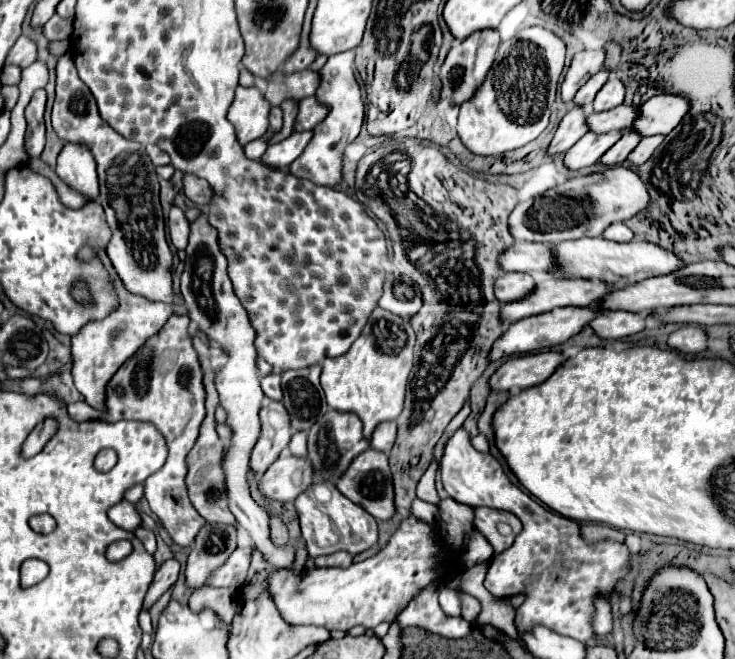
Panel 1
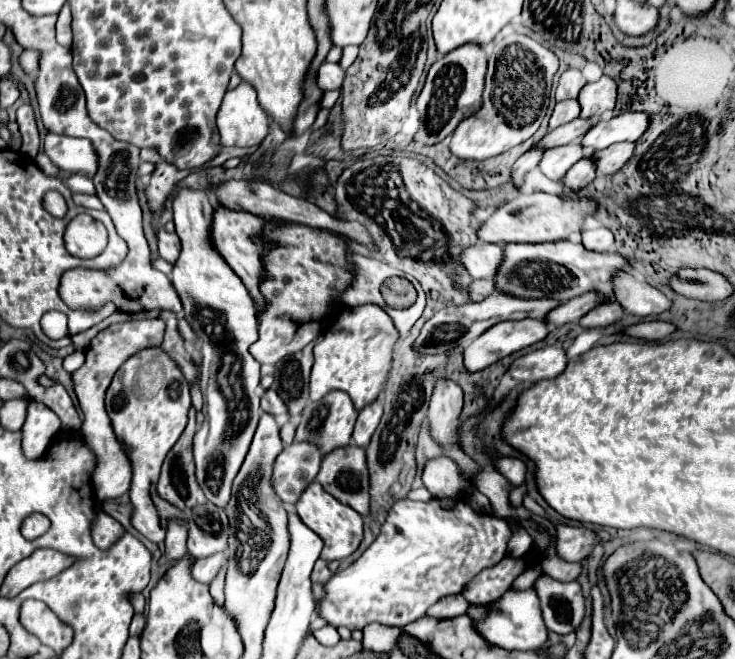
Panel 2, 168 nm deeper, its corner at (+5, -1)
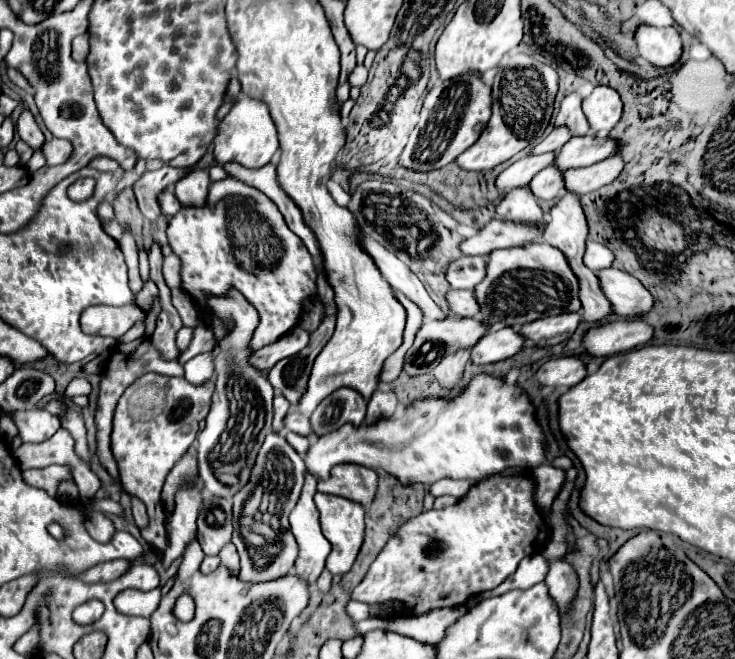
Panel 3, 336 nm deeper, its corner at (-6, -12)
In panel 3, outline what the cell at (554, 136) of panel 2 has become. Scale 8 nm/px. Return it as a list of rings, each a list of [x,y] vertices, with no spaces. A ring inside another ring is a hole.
[[[556,152],[524,156],[522,160],[514,162],[510,168],[506,168],[506,170],[496,178],[496,186],[498,186],[500,190],[506,190],[506,188],[516,188],[516,186],[530,184],[532,176],[536,176],[536,172],[540,172],[542,168],[546,168],[546,166],[552,164],[552,156],[556,156]]]

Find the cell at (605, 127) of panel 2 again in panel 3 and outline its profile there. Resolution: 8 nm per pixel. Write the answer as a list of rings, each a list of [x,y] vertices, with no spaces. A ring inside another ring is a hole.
[[[574,136],[570,142],[566,142],[558,150],[556,166],[560,170],[590,166],[590,164],[596,164],[610,156],[616,156],[618,152],[620,152],[620,144],[616,144],[616,140],[612,140],[610,136],[604,136],[604,138]]]

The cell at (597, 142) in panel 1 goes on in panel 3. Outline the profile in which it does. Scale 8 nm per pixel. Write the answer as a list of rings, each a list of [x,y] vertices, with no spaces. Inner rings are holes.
[[[554,164],[540,170],[530,182],[534,196],[542,198],[542,200],[558,198],[564,192],[564,176],[562,174],[564,172],[560,172],[560,168],[554,168]]]

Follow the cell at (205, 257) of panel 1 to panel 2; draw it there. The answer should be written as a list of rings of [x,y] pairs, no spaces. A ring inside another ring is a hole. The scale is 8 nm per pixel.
[[[179,187],[173,195],[173,219],[183,251],[173,267],[171,281],[181,297],[185,319],[201,339],[203,367],[201,393],[205,421],[193,437],[195,477],[205,497],[217,507],[225,507],[231,495],[231,483],[249,451],[253,429],[261,417],[259,363],[251,357],[249,347],[257,341],[257,309],[243,281],[217,257],[209,245],[209,225],[213,201],[207,191]]]

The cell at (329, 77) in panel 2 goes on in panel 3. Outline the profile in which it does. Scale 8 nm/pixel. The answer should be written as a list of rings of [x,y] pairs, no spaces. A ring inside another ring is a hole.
[[[356,66],[354,70],[352,70],[352,74],[348,76],[348,82],[350,82],[350,86],[354,88],[360,88],[364,82],[366,82],[366,76],[368,76],[368,70],[364,68],[364,66]]]

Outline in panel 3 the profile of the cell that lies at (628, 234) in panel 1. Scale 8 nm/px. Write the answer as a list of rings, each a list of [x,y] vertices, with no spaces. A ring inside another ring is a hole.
[[[588,240],[588,242],[586,242],[584,264],[586,264],[590,270],[610,268],[612,262],[614,262],[614,254],[610,252],[608,246],[604,246],[604,244],[600,244],[600,242],[594,242],[594,240]]]

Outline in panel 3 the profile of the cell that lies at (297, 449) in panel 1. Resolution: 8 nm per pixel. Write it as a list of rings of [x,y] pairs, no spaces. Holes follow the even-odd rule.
[[[288,432],[288,434],[286,434],[286,440],[290,442],[290,446],[292,446],[300,456],[304,456],[304,452],[306,452],[308,446],[310,446],[310,438],[308,438],[308,436],[300,436],[300,434],[294,434],[294,432]]]

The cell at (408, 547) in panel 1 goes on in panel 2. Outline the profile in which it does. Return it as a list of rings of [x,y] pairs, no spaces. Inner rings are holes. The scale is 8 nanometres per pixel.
[[[431,499],[431,501],[397,501],[389,513],[385,523],[381,525],[381,533],[377,539],[365,549],[365,553],[351,563],[341,573],[333,575],[325,585],[325,599],[321,599],[321,617],[327,619],[333,627],[347,627],[351,631],[363,629],[365,625],[377,621],[383,625],[403,627],[419,617],[425,611],[447,595],[457,595],[479,571],[497,565],[503,557],[507,557],[507,541],[511,537],[511,525],[505,519],[475,511],[465,499]]]

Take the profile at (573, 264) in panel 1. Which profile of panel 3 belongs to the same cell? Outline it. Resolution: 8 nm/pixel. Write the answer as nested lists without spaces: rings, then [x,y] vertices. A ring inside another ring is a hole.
[[[544,242],[492,252],[488,258],[486,278],[474,288],[482,318],[494,326],[498,322],[504,326],[524,326],[544,316],[578,312],[578,292],[580,282],[576,280],[576,274],[572,272],[564,252]]]

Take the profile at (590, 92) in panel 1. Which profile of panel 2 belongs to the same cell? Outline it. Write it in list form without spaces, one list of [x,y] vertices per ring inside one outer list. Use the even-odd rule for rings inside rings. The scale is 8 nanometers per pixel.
[[[561,101],[561,103],[557,103],[555,109],[553,109],[553,115],[549,119],[549,129],[555,129],[559,125],[565,125],[565,123],[577,119],[579,111],[581,111],[581,107],[577,105],[577,101]]]

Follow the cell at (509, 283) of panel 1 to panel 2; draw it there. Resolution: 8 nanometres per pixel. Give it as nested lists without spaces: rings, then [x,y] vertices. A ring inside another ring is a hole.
[[[473,281],[473,283],[467,287],[467,293],[469,293],[469,299],[471,299],[471,301],[481,301],[481,299],[485,299],[487,295],[493,293],[493,281]]]

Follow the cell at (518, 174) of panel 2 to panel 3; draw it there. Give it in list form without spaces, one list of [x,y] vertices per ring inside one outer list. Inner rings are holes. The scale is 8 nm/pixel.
[[[528,186],[524,188],[512,188],[504,200],[496,206],[498,218],[508,218],[516,222],[534,222],[540,224],[544,220],[544,212],[540,210],[536,196],[528,192]]]

